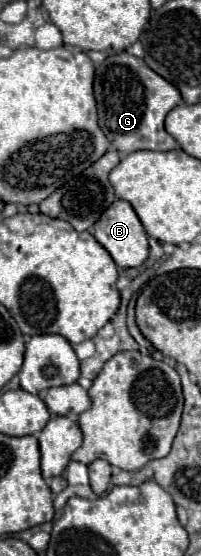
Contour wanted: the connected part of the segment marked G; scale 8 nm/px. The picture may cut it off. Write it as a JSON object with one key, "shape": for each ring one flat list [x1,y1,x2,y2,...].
{"shape":[[126,51,108,55,106,61,96,67,94,95,98,103,100,129,118,151,132,153,140,149,152,149,152,151,176,149,174,137,168,135,164,129,164,117,168,115,170,109,174,109,182,101,180,91,172,83,162,79,158,73,154,73,144,63,144,59,132,57]]}

